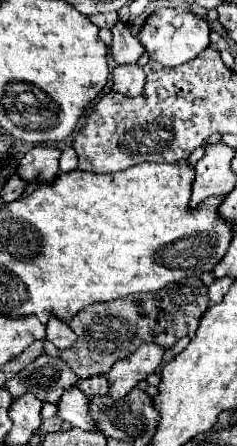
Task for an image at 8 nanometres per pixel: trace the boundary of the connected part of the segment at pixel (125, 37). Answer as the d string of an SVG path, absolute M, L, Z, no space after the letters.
M118 21L112 29L112 47L110 47L110 53L112 53L112 59L116 65L134 65L140 55L144 53L144 47L140 45L140 41L126 29L126 25L122 21Z

